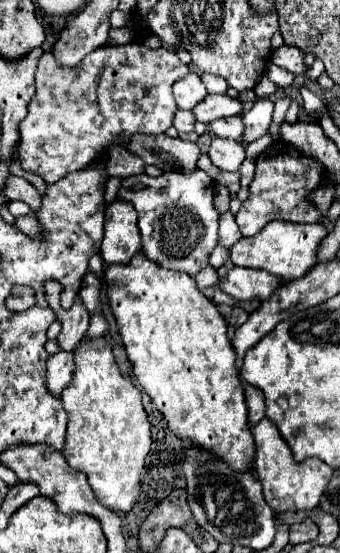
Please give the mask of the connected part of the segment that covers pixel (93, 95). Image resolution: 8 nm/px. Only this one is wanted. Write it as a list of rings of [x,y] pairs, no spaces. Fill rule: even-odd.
[[[130,42],[130,44],[124,44],[124,46],[102,46],[102,48],[94,50],[94,52],[90,52],[88,56],[84,56],[82,62],[76,64],[76,66],[72,66],[72,68],[60,66],[60,64],[56,62],[56,58],[54,58],[52,52],[44,52],[40,58],[42,58],[42,60],[38,60],[38,72],[36,72],[36,96],[34,96],[34,100],[30,102],[28,116],[26,116],[26,118],[22,120],[22,124],[20,124],[18,158],[20,158],[20,166],[22,166],[26,172],[36,172],[36,174],[40,174],[40,176],[46,180],[46,184],[54,184],[54,182],[58,182],[60,178],[64,178],[64,176],[70,174],[70,172],[84,170],[84,168],[88,168],[90,164],[94,164],[98,158],[104,158],[104,156],[108,158],[108,148],[110,148],[112,144],[120,144],[120,146],[124,148],[124,146],[130,144],[130,138],[132,138],[134,134],[164,134],[164,132],[172,126],[172,116],[174,116],[174,112],[176,112],[176,108],[178,108],[176,102],[174,102],[174,96],[172,96],[172,84],[174,84],[176,80],[184,78],[184,76],[190,72],[190,68],[188,68],[186,64],[182,64],[174,52],[170,52],[170,50],[166,50],[166,48],[156,48],[156,50],[152,50],[152,48],[148,48],[148,46],[144,46],[144,44],[138,44],[138,42]]]

